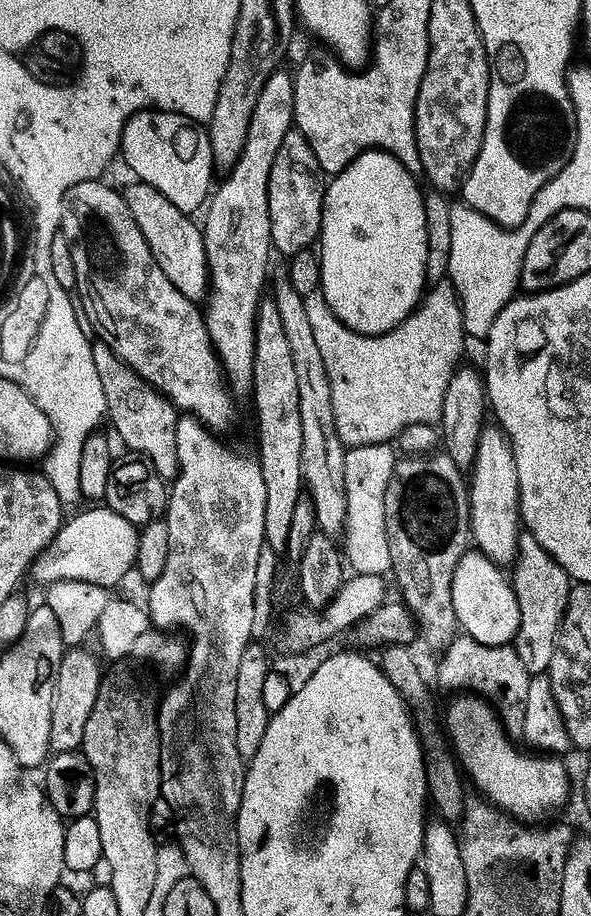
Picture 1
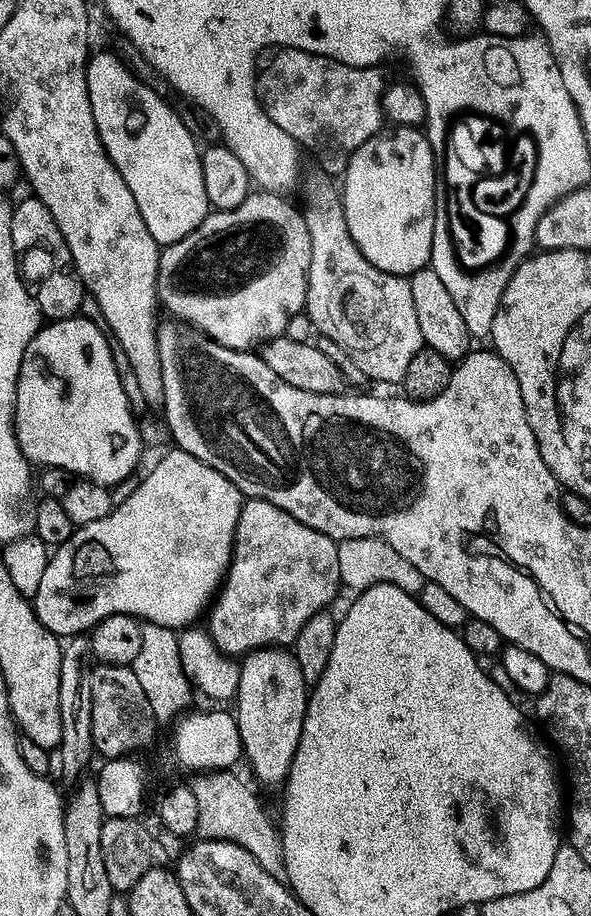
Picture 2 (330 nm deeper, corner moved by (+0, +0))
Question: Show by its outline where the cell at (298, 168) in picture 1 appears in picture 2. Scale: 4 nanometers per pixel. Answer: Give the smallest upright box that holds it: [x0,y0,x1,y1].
[156,191,310,350]

